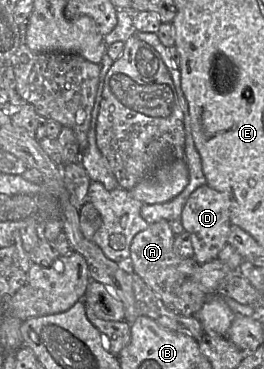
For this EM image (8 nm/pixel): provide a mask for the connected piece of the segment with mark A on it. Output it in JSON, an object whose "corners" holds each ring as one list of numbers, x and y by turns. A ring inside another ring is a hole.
{"corners":[[165,219,149,224,132,239,129,265,169,309,183,316,195,316,208,298,194,281,196,267,201,264,194,258,183,258,174,251,175,236,169,221]]}

